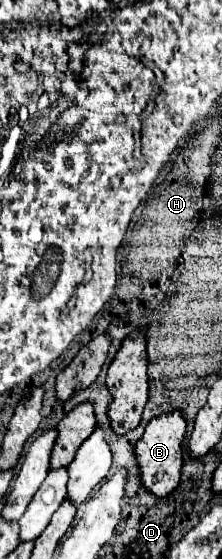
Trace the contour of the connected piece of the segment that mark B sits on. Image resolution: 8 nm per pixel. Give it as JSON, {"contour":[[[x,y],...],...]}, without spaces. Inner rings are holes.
{"contour":[[[179,409],[163,413],[153,417],[147,427],[143,437],[139,439],[139,443],[135,445],[135,453],[137,453],[137,461],[141,467],[141,481],[143,485],[159,495],[165,497],[169,495],[179,479],[181,479],[181,467],[183,467],[183,439],[185,439],[185,429],[187,429],[187,421],[183,417],[183,413]]]}

